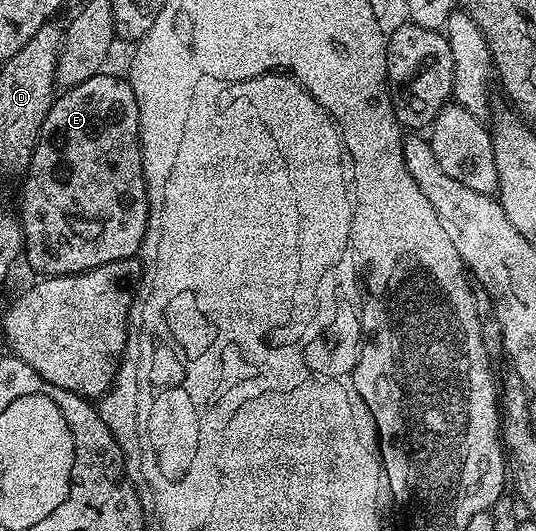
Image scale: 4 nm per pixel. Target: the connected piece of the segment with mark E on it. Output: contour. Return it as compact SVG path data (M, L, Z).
M100 72L81 84L64 89L56 97L51 106L49 116L45 116L43 127L39 133L39 143L31 157L31 163L26 168L23 182L23 214L21 210L21 225L23 228L23 249L25 262L39 273L39 276L56 278L66 274L80 274L86 270L97 268L101 264L109 264L113 260L125 260L136 257L140 253L145 228L147 227L147 185L143 175L143 157L139 147L139 113L137 112L137 96L133 96L133 88L126 77L118 78L115 74Z

